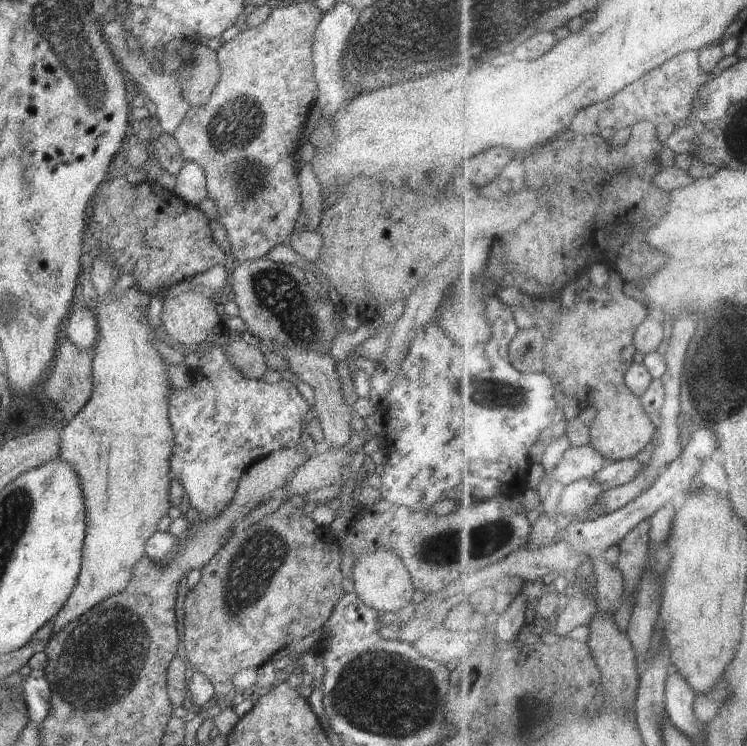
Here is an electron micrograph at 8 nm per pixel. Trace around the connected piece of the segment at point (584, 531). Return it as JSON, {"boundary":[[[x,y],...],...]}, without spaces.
{"boundary":[[[704,428],[696,430],[697,435],[694,436],[693,450],[686,455],[680,455],[678,460],[670,466],[670,470],[654,484],[654,488],[649,488],[644,494],[641,494],[634,502],[628,506],[621,508],[619,511],[608,513],[607,515],[593,518],[592,520],[579,522],[575,526],[568,526],[568,534],[564,537],[570,541],[575,549],[579,552],[585,552],[592,558],[596,559],[598,556],[605,554],[612,546],[616,546],[623,542],[623,540],[646,519],[654,516],[658,510],[662,510],[666,504],[678,501],[684,494],[682,490],[688,490],[695,482],[702,464],[703,459],[708,460],[714,452],[717,451],[721,440],[719,439],[719,432],[711,430],[711,428]]]}

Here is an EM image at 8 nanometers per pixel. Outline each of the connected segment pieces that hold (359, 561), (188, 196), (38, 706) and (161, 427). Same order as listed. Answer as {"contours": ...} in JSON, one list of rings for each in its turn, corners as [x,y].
{"contours":[[[[380,547],[360,555],[354,562],[352,574],[356,596],[379,614],[396,614],[412,602],[416,588],[402,559],[393,550]]],[[[184,160],[185,164],[176,177],[173,190],[185,203],[197,207],[206,196],[206,181],[202,167],[194,161]]],[[[24,676],[21,684],[22,696],[27,705],[29,724],[38,726],[47,716],[51,707],[51,690],[45,678]]],[[[98,255],[92,260],[88,276],[92,280],[98,297],[92,312],[97,320],[99,338],[93,349],[93,389],[90,400],[65,424],[60,435],[60,459],[65,460],[78,475],[84,495],[86,534],[82,547],[81,571],[76,586],[66,604],[58,611],[53,622],[53,632],[59,633],[70,622],[100,604],[104,599],[121,593],[129,583],[135,564],[145,555],[147,540],[157,531],[160,518],[168,514],[171,507],[169,488],[172,470],[170,456],[174,446],[174,434],[168,422],[168,376],[166,366],[160,358],[155,342],[161,336],[148,323],[141,308],[160,304],[167,295],[166,290],[150,296],[136,288],[125,290],[122,298],[112,298],[112,287],[121,276],[112,266],[108,255]]]]}

